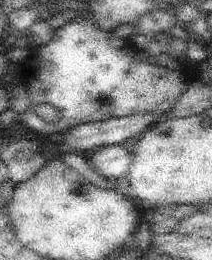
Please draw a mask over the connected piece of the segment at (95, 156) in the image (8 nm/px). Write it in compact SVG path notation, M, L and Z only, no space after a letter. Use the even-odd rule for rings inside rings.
M110 144L93 153L87 154L93 169L104 177L118 179L130 172L133 155L128 153L123 144Z

